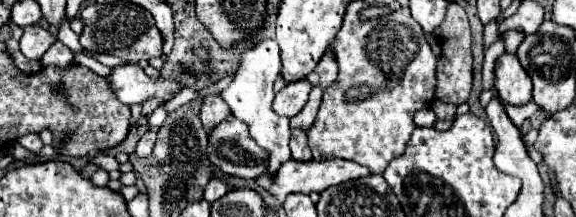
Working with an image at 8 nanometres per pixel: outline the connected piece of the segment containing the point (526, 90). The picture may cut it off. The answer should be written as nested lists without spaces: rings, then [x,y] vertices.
[[[514,53],[496,59],[494,89],[504,105],[526,105],[532,99],[532,81]]]

